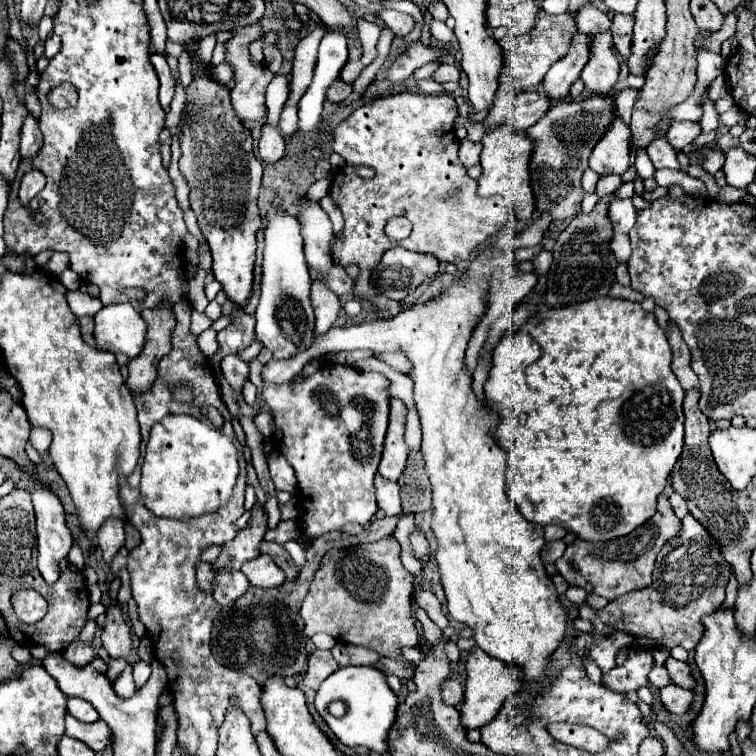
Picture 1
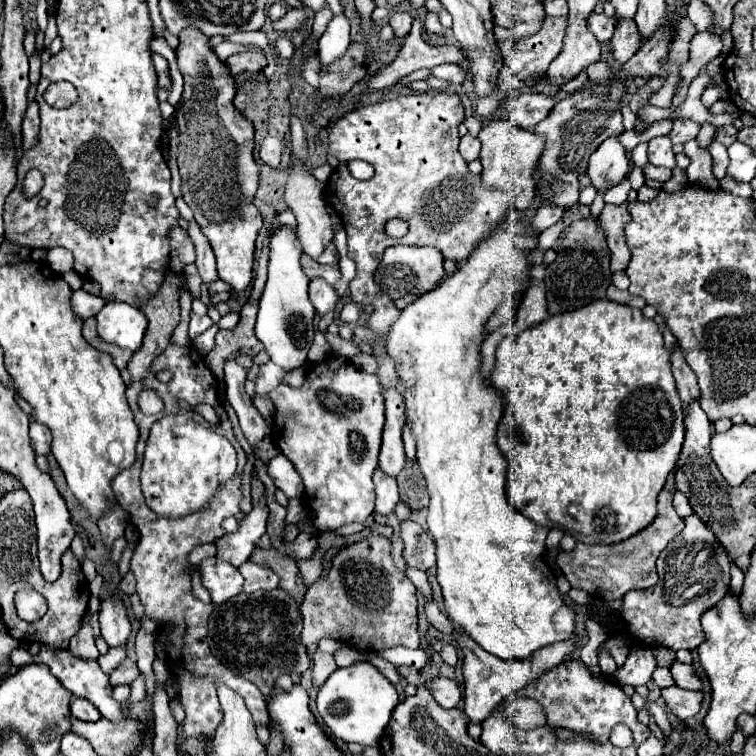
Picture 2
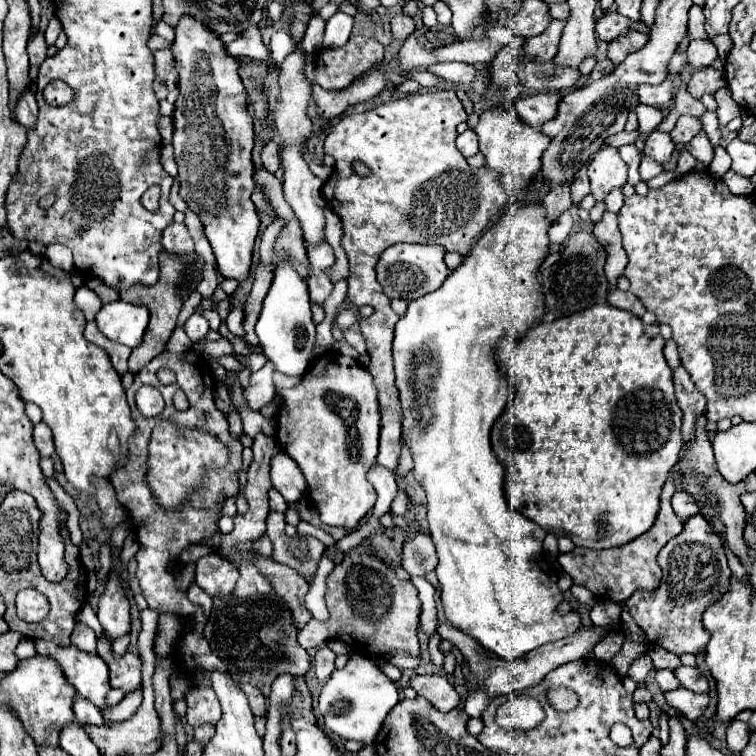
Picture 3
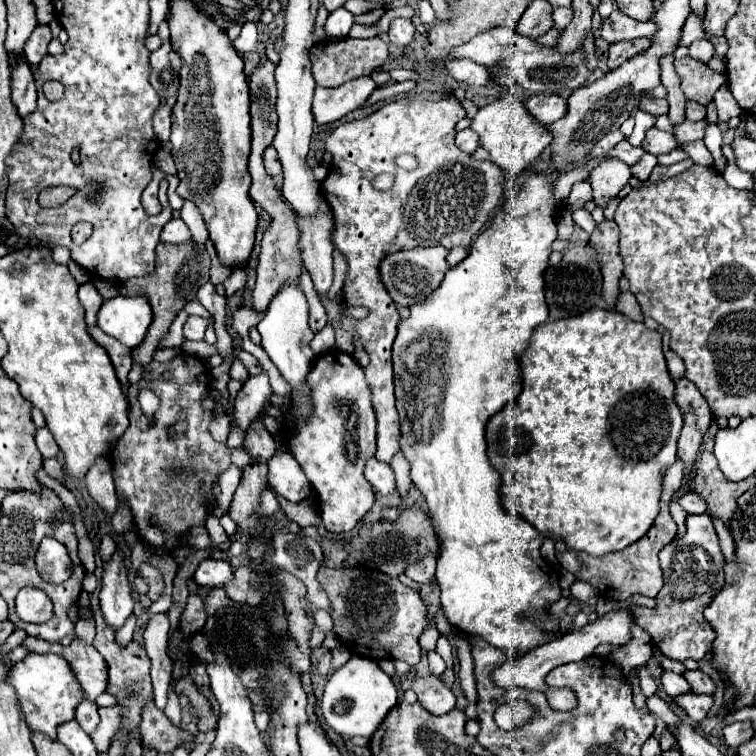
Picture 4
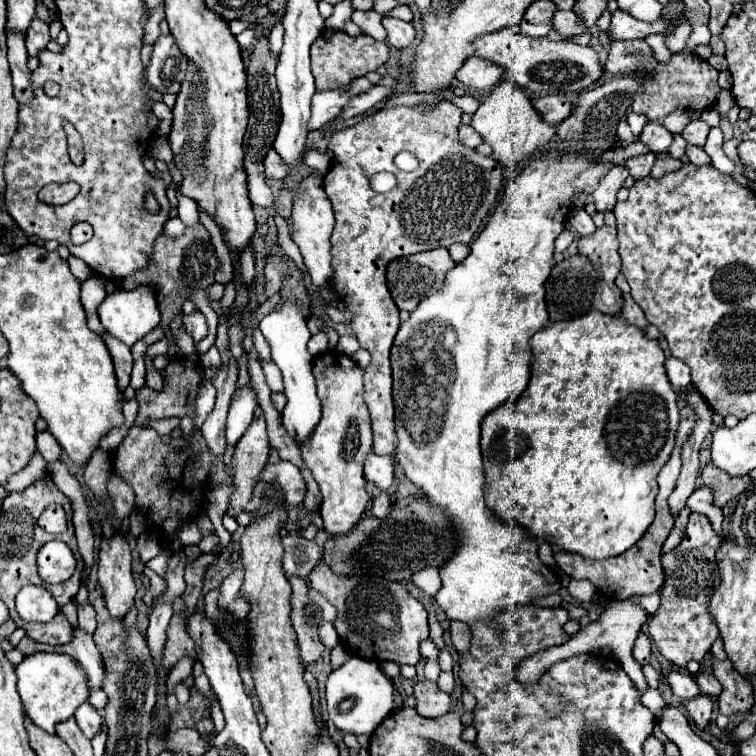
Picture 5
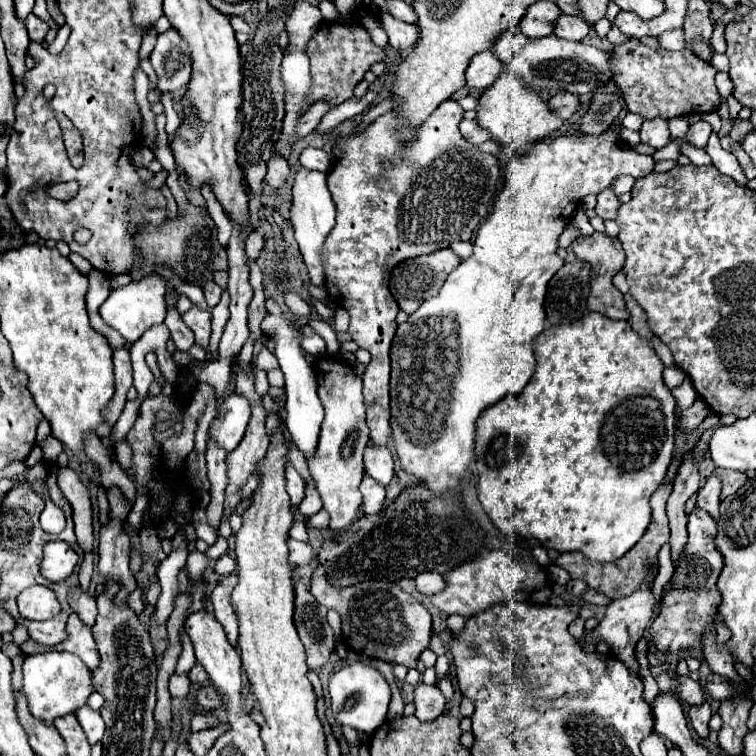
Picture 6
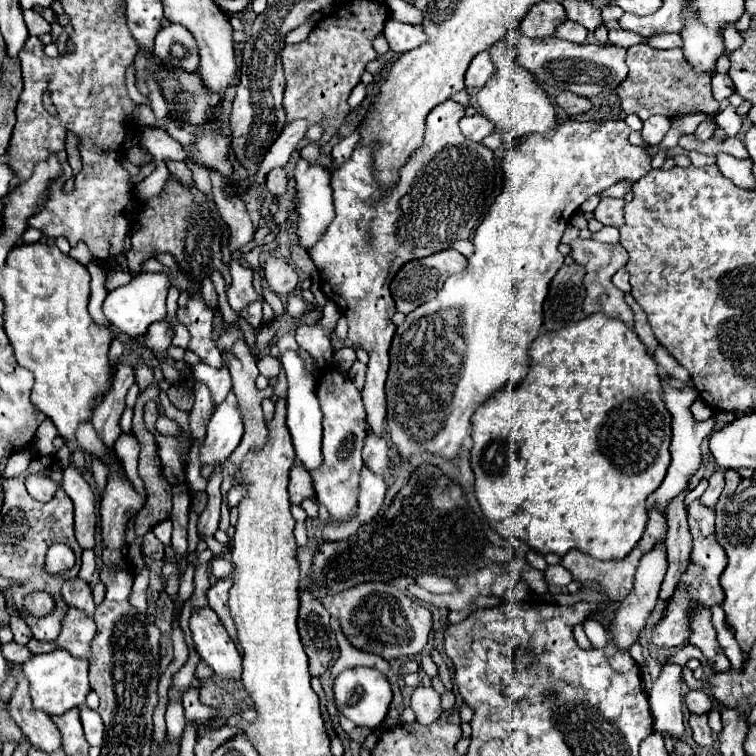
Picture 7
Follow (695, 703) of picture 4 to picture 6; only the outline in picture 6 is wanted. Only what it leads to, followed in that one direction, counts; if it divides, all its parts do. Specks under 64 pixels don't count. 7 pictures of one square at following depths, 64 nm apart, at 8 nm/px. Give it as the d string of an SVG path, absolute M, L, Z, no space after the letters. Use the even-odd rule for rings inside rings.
M706 702L706 704L702 704L700 708L690 708L690 712L688 712L688 718L690 718L690 724L692 724L692 728L696 730L696 734L700 736L700 738L708 738L708 720L710 720L710 716L712 716L712 710L710 710L710 704Z

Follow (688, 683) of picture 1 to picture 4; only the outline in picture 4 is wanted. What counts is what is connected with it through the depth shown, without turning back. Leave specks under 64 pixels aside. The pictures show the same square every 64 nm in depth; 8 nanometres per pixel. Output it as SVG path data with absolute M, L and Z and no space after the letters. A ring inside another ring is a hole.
M686 670L686 672L684 672L684 678L692 684L692 690L694 690L696 694L714 694L714 692L716 692L714 680L712 680L708 674L704 674L702 670L694 670L694 672Z

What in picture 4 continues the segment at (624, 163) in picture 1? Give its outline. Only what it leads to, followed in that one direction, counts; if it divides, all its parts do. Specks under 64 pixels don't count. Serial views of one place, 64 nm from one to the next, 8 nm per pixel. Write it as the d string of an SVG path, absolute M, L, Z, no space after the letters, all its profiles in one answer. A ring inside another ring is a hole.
M604 160L590 172L590 186L594 190L594 202L600 208L606 208L612 198L624 188L630 178L630 166L620 160Z

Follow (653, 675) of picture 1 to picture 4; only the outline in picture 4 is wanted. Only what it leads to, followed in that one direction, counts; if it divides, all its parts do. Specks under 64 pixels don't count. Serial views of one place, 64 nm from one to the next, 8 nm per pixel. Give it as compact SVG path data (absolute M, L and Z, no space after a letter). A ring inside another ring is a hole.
M664 672L662 674L662 686L664 686L664 690L666 690L666 694L668 696L680 696L680 694L688 694L688 692L692 692L692 688L690 688L690 684L686 682L686 678L682 676L682 674L674 674L674 672Z

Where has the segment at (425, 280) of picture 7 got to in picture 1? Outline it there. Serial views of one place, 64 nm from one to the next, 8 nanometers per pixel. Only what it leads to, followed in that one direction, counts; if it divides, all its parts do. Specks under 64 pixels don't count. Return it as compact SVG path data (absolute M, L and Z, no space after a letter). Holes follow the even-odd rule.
M396 246L384 252L380 264L372 272L372 286L376 288L376 292L400 302L424 280L436 276L438 268L440 262L436 260L436 256L410 252Z

